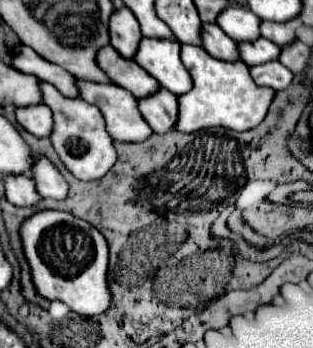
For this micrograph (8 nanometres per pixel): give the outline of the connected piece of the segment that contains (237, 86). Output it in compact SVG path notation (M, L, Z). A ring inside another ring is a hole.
M182 44L180 60L192 76L192 90L178 96L180 116L176 122L176 130L196 132L200 128L224 126L236 132L244 132L264 120L268 106L274 98L274 90L256 86L244 62L222 62L208 56L200 46L190 44Z

